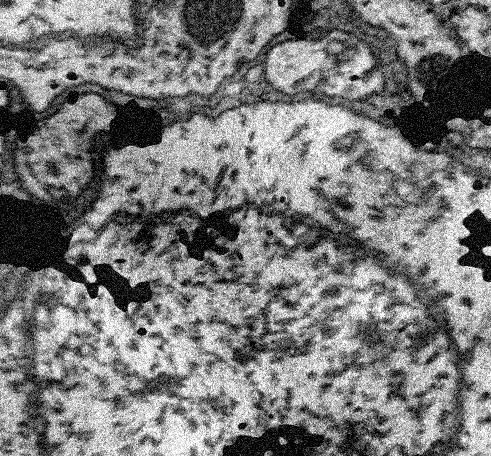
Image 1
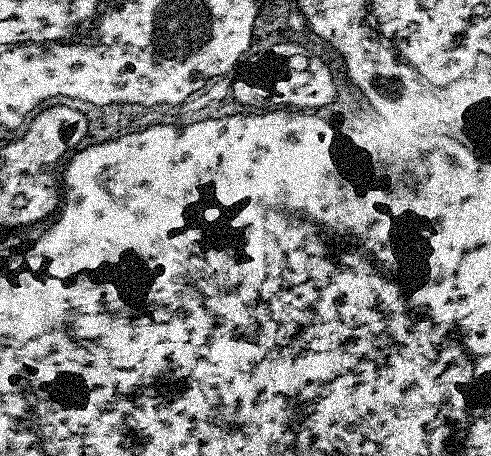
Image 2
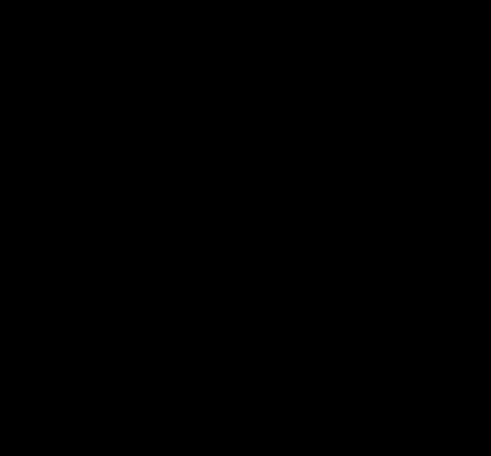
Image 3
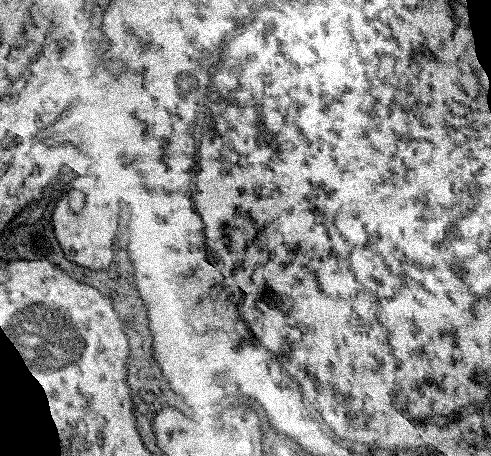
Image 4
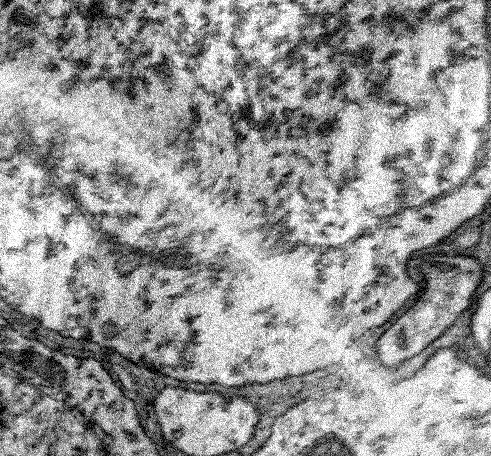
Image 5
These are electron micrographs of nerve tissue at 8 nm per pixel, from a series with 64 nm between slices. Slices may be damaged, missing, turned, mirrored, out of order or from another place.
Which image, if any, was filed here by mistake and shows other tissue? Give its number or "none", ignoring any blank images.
none

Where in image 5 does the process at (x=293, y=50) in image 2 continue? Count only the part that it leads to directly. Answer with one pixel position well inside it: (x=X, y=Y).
(x=209, y=425)

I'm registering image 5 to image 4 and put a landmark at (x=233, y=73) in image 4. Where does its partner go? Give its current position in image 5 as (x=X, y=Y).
(x=132, y=223)

